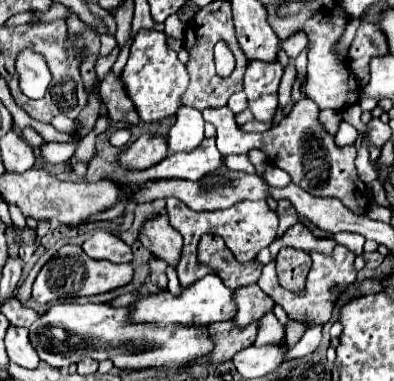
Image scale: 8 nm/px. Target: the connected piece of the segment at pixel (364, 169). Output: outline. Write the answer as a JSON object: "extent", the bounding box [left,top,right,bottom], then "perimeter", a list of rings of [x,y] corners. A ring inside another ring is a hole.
{"extent":[355,146,376,184],"perimeter":[[[361,146],[358,150],[357,157],[355,159],[355,166],[358,176],[362,178],[364,184],[370,184],[372,180],[376,180],[376,172],[370,163],[369,151],[366,146]]]}

